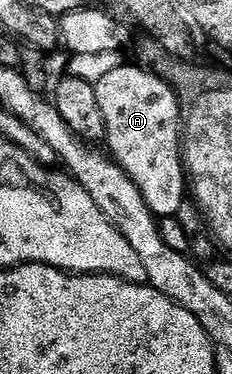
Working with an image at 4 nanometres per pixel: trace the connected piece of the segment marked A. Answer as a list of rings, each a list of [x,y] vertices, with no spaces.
[[[121,63],[117,69],[110,70],[102,79],[95,81],[98,107],[106,123],[107,152],[122,171],[137,185],[146,206],[157,218],[174,217],[178,207],[186,200],[186,170],[182,152],[182,120],[180,103],[172,86],[158,75],[136,63]]]

